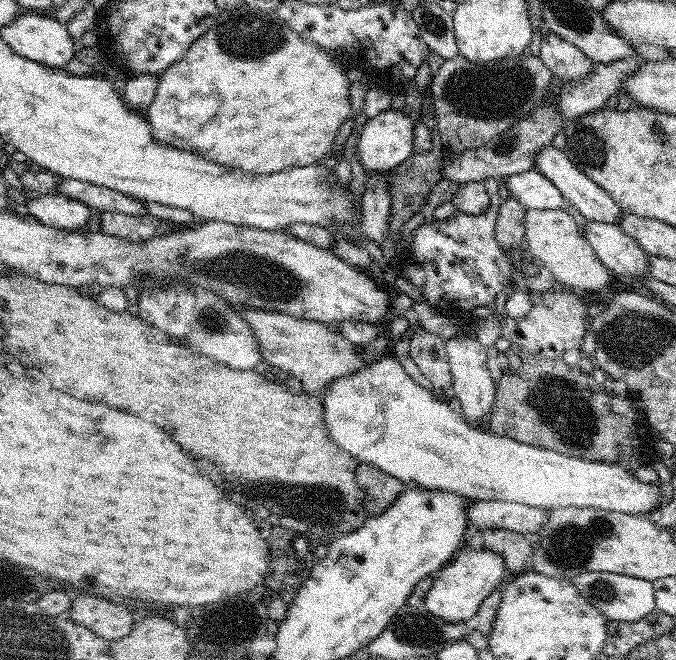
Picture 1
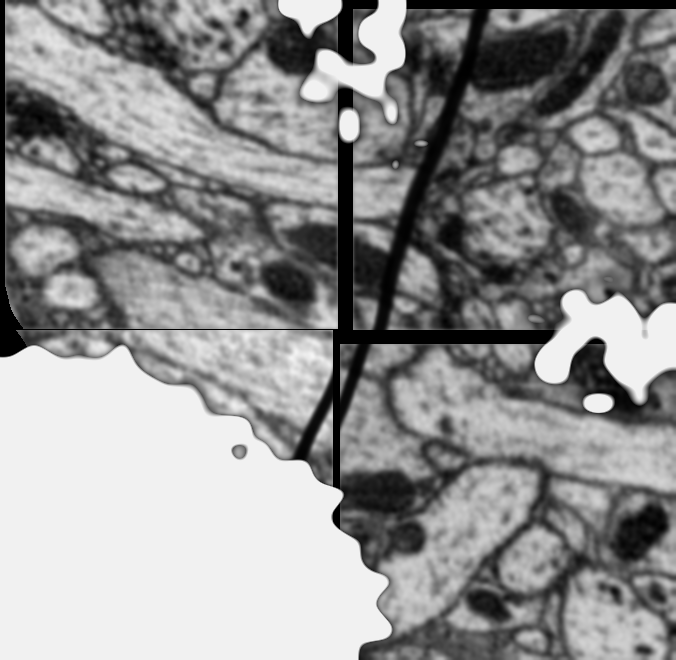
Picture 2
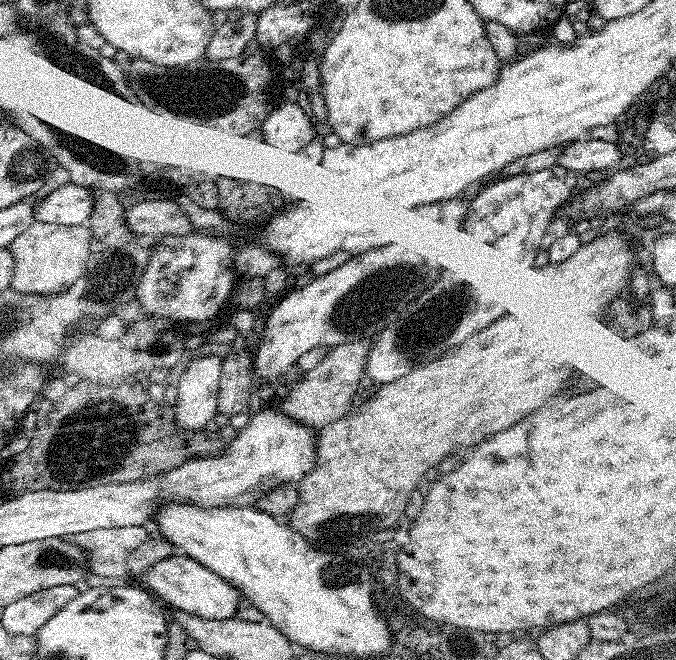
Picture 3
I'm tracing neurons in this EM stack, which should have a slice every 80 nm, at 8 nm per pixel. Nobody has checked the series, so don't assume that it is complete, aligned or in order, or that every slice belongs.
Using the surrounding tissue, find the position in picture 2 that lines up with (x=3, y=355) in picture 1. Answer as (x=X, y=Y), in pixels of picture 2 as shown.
(x=91, y=322)

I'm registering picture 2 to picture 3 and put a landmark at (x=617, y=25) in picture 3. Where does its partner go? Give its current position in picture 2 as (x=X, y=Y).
(x=81, y=39)

